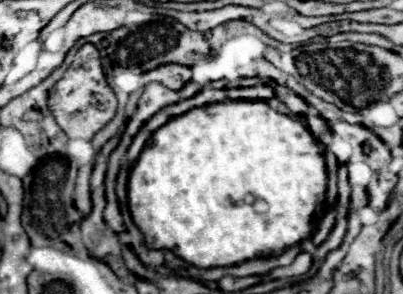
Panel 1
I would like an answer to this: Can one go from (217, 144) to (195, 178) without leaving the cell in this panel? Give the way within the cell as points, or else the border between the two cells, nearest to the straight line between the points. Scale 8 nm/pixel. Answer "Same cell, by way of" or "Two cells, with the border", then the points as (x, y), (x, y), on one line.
Same cell, by way of (210, 164)

